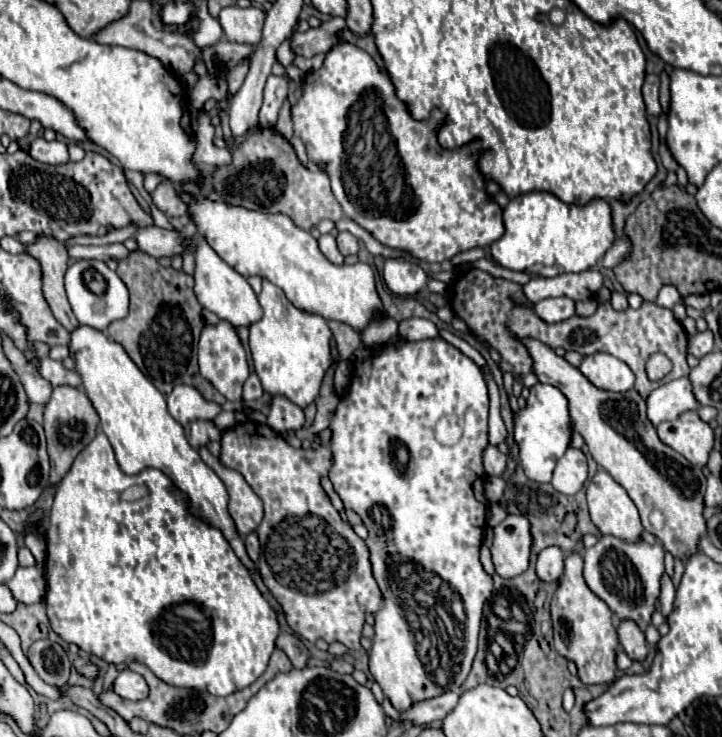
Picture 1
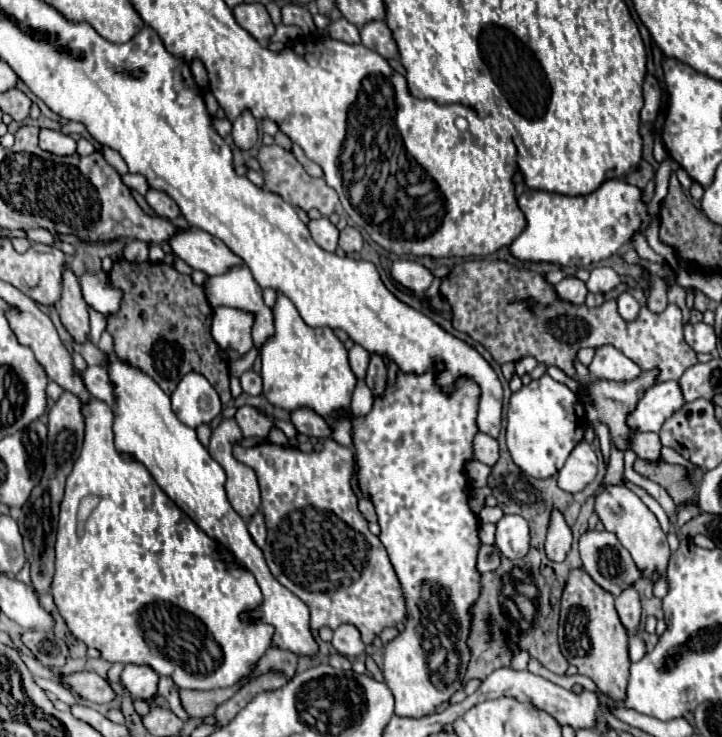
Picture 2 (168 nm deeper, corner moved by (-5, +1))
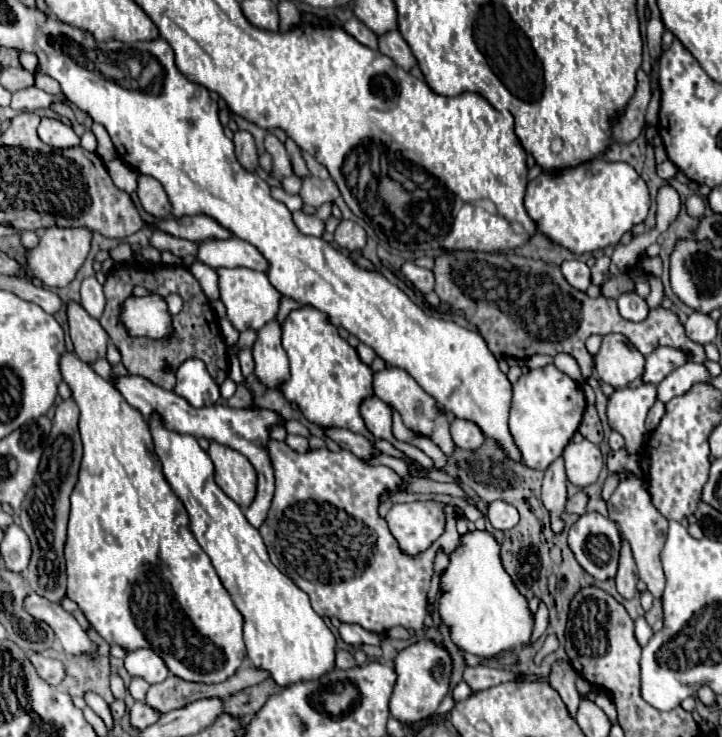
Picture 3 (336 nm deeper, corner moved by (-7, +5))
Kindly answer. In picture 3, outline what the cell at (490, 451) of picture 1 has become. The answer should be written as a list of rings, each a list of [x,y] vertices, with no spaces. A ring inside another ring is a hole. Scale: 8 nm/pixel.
[[[457,418],[451,422],[451,436],[455,446],[461,450],[477,450],[485,442],[485,436],[477,424],[467,420],[457,420]]]

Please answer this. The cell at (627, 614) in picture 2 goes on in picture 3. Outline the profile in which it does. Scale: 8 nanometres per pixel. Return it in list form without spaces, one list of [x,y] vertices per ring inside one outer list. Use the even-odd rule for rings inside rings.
[[[623,540],[623,548],[621,548],[621,558],[619,558],[619,572],[617,572],[617,592],[631,600],[637,596],[637,570],[635,570],[635,560],[631,556],[631,548],[627,546],[627,542]]]

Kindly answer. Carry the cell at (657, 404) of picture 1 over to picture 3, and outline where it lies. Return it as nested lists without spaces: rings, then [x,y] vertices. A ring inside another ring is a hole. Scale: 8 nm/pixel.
[[[641,384],[637,388],[615,390],[607,404],[607,416],[613,430],[625,438],[629,454],[641,454],[645,450],[649,432],[645,420],[653,404],[657,402],[657,388],[653,384]]]

